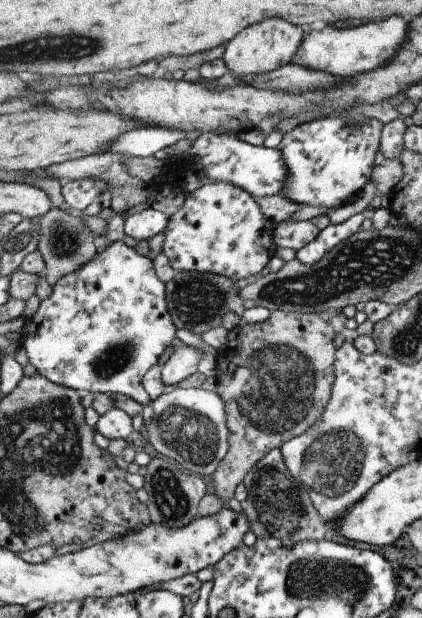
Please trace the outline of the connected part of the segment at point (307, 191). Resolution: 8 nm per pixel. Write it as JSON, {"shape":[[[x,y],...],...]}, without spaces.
{"shape":[[[323,117],[295,126],[282,133],[277,144],[279,153],[288,169],[288,180],[285,181],[283,198],[295,204],[314,205],[316,207],[338,207],[352,203],[363,185],[371,177],[374,155],[379,151],[379,135],[383,124],[375,118],[360,117],[355,124],[347,124],[341,117]]]}

